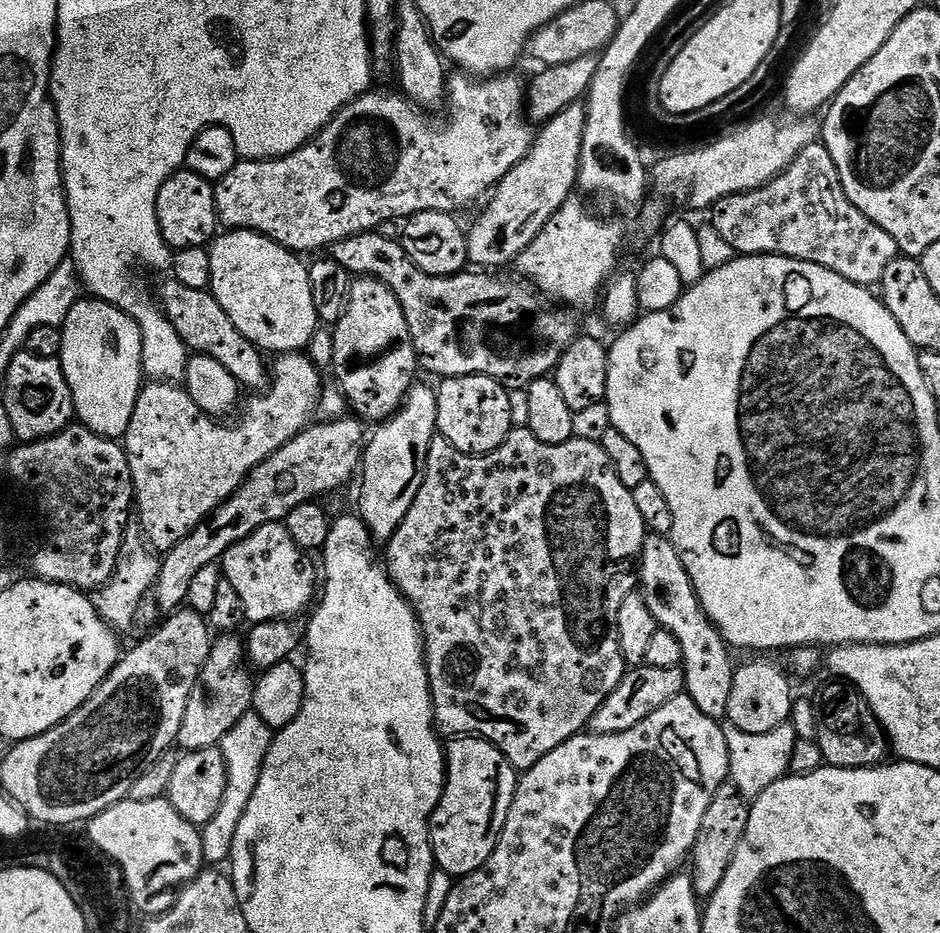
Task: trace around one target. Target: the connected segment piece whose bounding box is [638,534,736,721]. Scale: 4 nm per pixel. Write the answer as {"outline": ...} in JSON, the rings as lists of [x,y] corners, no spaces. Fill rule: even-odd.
{"outline":[[[649,535],[638,557],[638,591],[643,596],[657,625],[674,634],[682,646],[684,686],[691,698],[710,718],[723,721],[728,715],[730,690],[736,668],[732,664],[730,645],[712,625],[698,594],[690,582],[686,566],[668,536]]]}

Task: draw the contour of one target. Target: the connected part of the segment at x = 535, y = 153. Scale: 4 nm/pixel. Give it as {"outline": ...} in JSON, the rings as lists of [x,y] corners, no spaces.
{"outline":[[[577,102],[566,106],[562,114],[558,114],[553,120],[548,121],[535,133],[532,146],[526,158],[502,178],[502,182],[497,184],[491,193],[488,206],[481,212],[480,217],[472,224],[472,229],[467,229],[468,237],[468,262],[480,270],[500,270],[503,264],[511,265],[542,234],[542,226],[562,210],[562,206],[567,200],[573,199],[578,188],[580,179],[580,155],[582,154],[582,134],[586,130],[586,118],[588,117],[587,107],[583,103]]]}

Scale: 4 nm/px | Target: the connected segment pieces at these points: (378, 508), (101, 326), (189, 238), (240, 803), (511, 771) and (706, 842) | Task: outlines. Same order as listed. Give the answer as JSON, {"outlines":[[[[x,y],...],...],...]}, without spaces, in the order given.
{"outlines":[[[[423,382],[413,384],[404,405],[390,419],[383,421],[376,433],[371,433],[364,449],[360,480],[360,509],[358,515],[368,527],[377,545],[387,545],[402,526],[402,518],[410,514],[418,490],[426,474],[426,458],[430,454],[432,439],[437,436],[438,402],[436,388],[427,388]]],[[[81,298],[66,314],[60,333],[62,350],[58,359],[74,398],[76,420],[94,430],[94,434],[119,441],[130,426],[130,418],[134,418],[134,406],[142,387],[140,327],[122,309],[105,300]]],[[[178,171],[164,183],[162,190],[158,190],[156,213],[162,238],[173,250],[208,248],[218,235],[220,219],[216,213],[216,190],[213,181],[193,172]]],[[[247,712],[230,729],[228,740],[242,740],[238,744],[238,756],[228,756],[227,760],[227,786],[223,794],[222,806],[218,814],[208,824],[203,825],[201,836],[203,838],[203,856],[205,863],[212,866],[220,866],[220,863],[227,863],[231,859],[233,850],[234,835],[238,830],[238,822],[245,813],[245,808],[252,800],[253,792],[260,781],[264,760],[268,751],[272,749],[274,730],[262,718],[258,718],[256,712]]],[[[457,736],[446,744],[446,779],[440,805],[430,817],[428,836],[432,839],[432,859],[439,871],[454,878],[474,874],[494,854],[502,826],[506,826],[506,814],[516,797],[518,772],[501,748],[482,740],[479,736]]],[[[734,786],[721,788],[720,793],[710,802],[706,815],[702,818],[702,827],[698,829],[698,838],[692,847],[690,857],[690,875],[694,882],[697,896],[707,898],[713,896],[746,834],[746,826],[750,822],[750,804],[745,796]]]]}

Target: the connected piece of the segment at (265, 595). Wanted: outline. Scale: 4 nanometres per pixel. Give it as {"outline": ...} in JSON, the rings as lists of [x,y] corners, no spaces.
{"outline":[[[283,523],[267,524],[254,530],[250,538],[238,542],[225,554],[222,571],[224,579],[234,586],[238,598],[242,598],[245,617],[252,624],[261,624],[267,620],[299,617],[299,612],[311,602],[312,595],[314,600],[318,592],[318,568],[312,565],[312,559],[297,546],[294,538],[290,538]]]}

